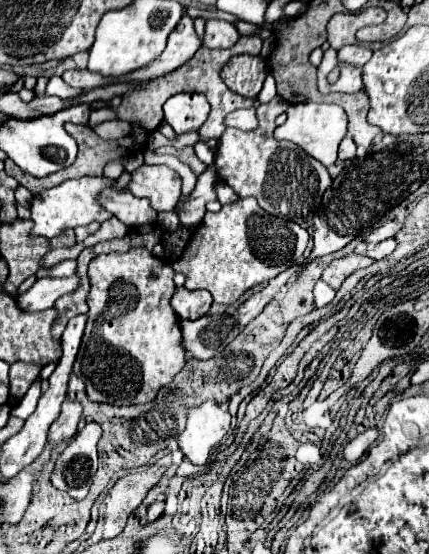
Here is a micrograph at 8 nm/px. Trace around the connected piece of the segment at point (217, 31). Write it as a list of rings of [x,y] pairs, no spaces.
[[[209,19],[205,25],[205,35],[203,35],[203,45],[211,49],[227,49],[233,47],[235,41],[239,39],[239,33],[233,23],[219,21],[219,19]]]

